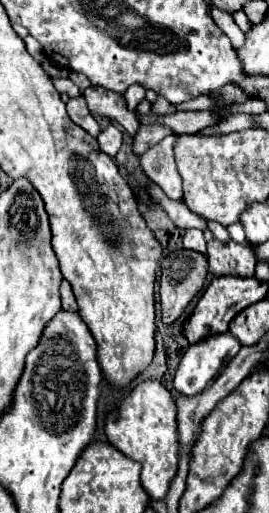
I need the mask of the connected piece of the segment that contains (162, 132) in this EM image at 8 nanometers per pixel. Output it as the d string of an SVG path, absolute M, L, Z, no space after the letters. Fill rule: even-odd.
M141 126L137 130L137 134L133 136L133 152L135 152L135 156L141 158L141 154L145 154L151 146L161 142L169 134L173 134L173 132L167 130L165 126Z

